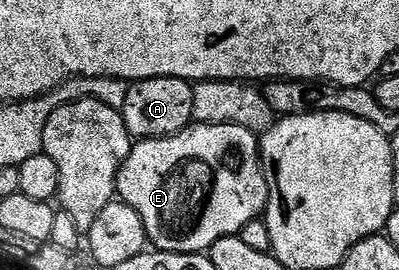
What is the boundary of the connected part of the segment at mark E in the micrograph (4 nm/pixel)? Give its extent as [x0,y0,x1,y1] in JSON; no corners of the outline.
[117,123,270,254]

